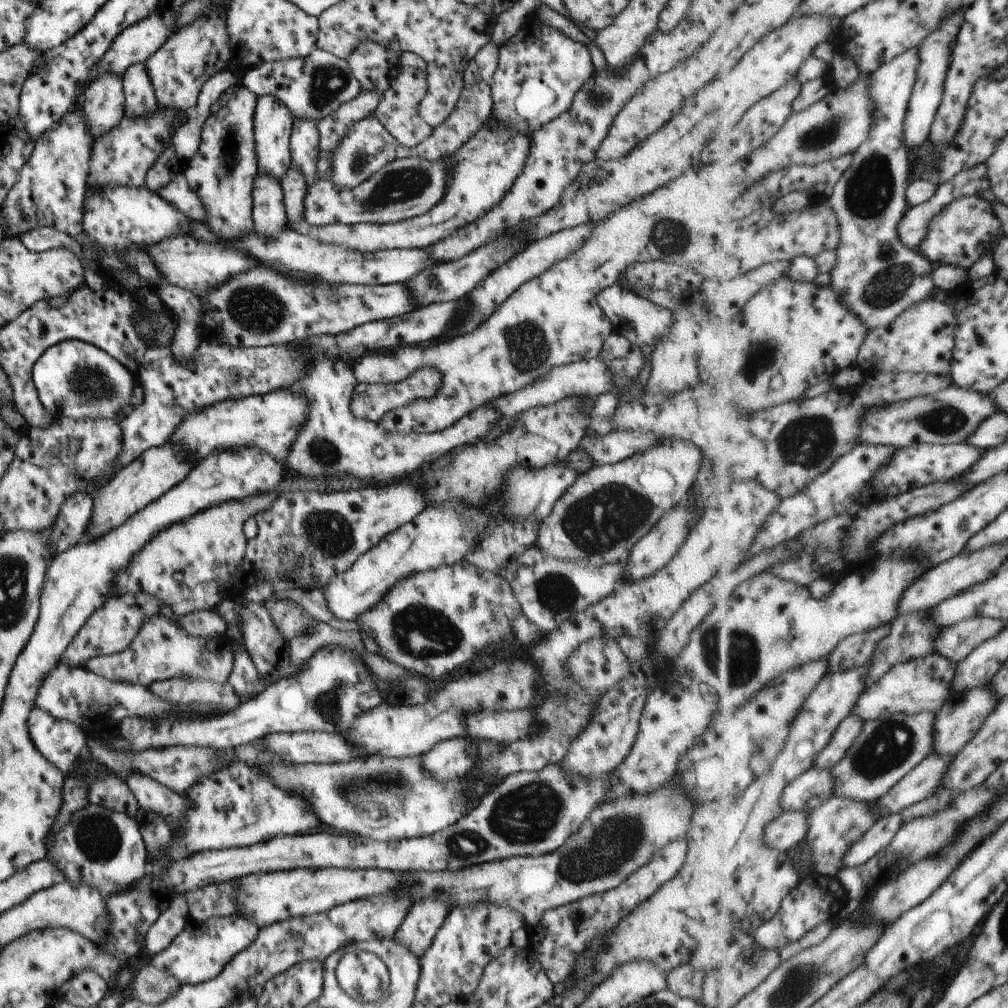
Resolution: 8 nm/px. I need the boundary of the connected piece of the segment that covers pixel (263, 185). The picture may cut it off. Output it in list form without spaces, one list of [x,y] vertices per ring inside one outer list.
[[[257,171],[250,190],[253,231],[273,238],[287,224],[280,182],[265,171]]]

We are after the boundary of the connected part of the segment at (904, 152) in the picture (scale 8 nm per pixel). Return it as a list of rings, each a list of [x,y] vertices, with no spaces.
[[[918,47],[904,52],[885,63],[873,74],[871,92],[876,102],[874,128],[870,138],[853,154],[854,163],[845,171],[841,180],[829,198],[840,222],[841,244],[837,248],[838,266],[830,273],[830,287],[847,309],[855,313],[870,329],[886,327],[899,315],[915,306],[937,287],[934,281],[935,264],[919,250],[903,244],[897,234],[897,224],[911,207],[906,197],[907,187],[914,178],[914,154],[906,147],[904,141],[904,124],[910,100],[914,94],[914,86],[918,82],[918,70],[922,66],[922,58]]]

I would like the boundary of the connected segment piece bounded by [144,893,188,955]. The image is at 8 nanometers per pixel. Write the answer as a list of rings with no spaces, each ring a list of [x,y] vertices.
[[[177,893],[171,898],[167,909],[161,911],[155,922],[147,929],[144,938],[147,954],[154,955],[164,951],[181,932],[188,912],[184,897]]]

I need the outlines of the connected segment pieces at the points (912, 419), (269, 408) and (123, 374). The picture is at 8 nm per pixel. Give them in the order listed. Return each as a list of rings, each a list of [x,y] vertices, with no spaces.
[[[954,383],[937,394],[904,400],[890,407],[869,409],[866,406],[859,440],[860,443],[891,445],[899,449],[919,443],[965,443],[984,421],[999,412],[998,404],[989,395],[961,388]]]
[[[285,389],[271,391],[265,396],[255,395],[234,401],[223,401],[215,406],[204,407],[193,416],[187,415],[173,431],[169,441],[185,444],[189,454],[195,454],[197,450],[199,460],[215,450],[235,446],[255,446],[271,454],[275,460],[280,461],[282,458],[285,460],[294,438],[306,421],[305,406],[307,402],[303,396]]]
[[[64,340],[46,348],[33,363],[32,383],[42,407],[53,419],[69,417],[72,419],[106,418],[119,420],[118,416],[127,414],[132,406],[133,378],[126,368],[107,352],[80,340]]]

